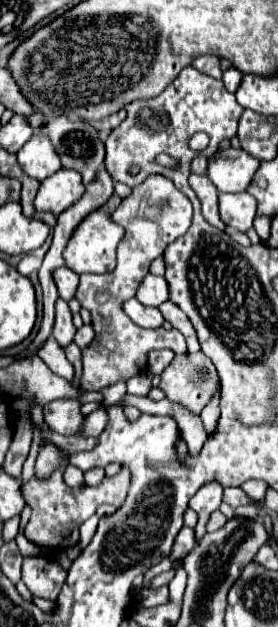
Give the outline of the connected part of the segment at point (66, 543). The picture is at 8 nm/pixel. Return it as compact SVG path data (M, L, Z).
M64 463L62 467L58 467L48 479L36 479L36 477L34 477L34 479L30 479L28 483L22 485L24 501L26 501L26 503L30 505L30 509L32 509L32 515L30 515L30 521L28 521L28 525L26 525L24 535L26 535L26 539L28 539L30 543L34 543L34 545L40 545L40 547L62 547L62 549L74 547L74 545L78 545L78 529L80 529L80 525L82 525L88 517L92 517L92 515L96 513L98 505L102 505L102 503L106 503L106 501L120 501L120 503L122 503L122 501L126 499L126 493L128 493L128 487L130 487L130 473L128 473L126 467L122 467L120 473L114 475L114 477L104 477L104 481L102 481L100 487L88 487L88 485L84 485L84 487L80 487L80 489L72 489L72 487L64 485L64 479L62 479L64 467L66 467L66 463Z

